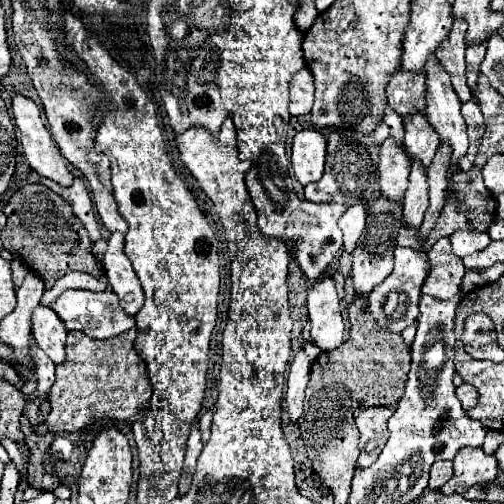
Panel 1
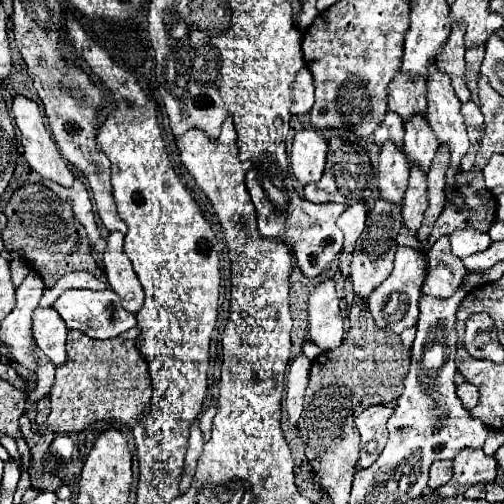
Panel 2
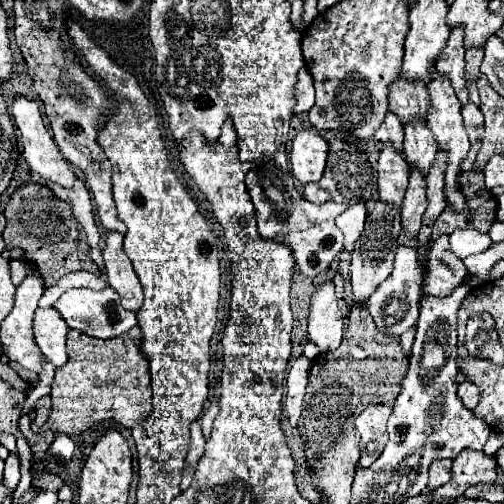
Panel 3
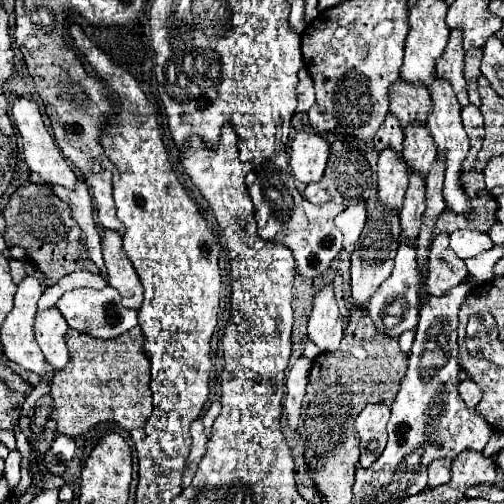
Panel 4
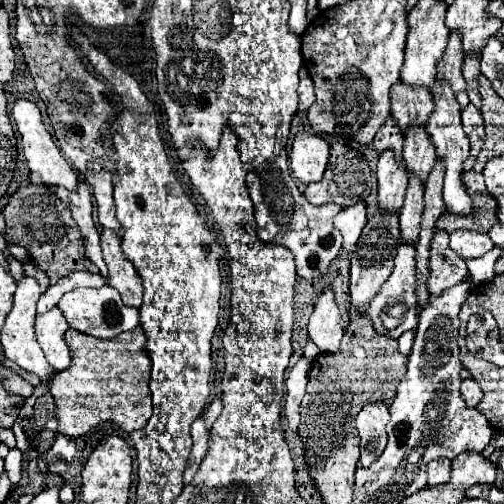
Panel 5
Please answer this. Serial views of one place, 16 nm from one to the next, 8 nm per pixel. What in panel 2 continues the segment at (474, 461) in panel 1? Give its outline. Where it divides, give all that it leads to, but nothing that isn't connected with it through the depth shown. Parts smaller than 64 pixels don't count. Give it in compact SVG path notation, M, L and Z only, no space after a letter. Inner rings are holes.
M464 448L464 452L460 452L454 458L452 472L454 474L452 474L450 482L444 484L442 488L434 490L434 496L438 500L456 496L456 494L460 494L460 490L464 490L472 484L494 482L496 480L496 458L486 456L482 450Z

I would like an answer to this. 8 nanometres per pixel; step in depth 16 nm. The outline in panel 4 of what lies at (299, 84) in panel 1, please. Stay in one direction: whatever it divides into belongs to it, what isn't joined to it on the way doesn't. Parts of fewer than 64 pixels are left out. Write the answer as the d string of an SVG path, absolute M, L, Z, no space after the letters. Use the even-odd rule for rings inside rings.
M302 68L298 72L298 78L300 78L300 82L298 82L298 88L296 88L296 92L298 92L298 108L296 108L296 112L308 112L308 108L314 104L312 78L308 76L306 68Z

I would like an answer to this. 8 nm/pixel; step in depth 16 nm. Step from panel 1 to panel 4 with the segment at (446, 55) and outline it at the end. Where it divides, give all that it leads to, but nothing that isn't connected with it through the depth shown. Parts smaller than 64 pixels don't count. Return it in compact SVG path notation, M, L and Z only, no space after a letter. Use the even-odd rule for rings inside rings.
M450 32L448 46L444 50L444 56L440 58L440 64L436 66L436 72L440 78L450 82L460 106L464 108L470 100L466 94L466 80L462 76L462 68L464 68L464 50L462 50L460 32Z

